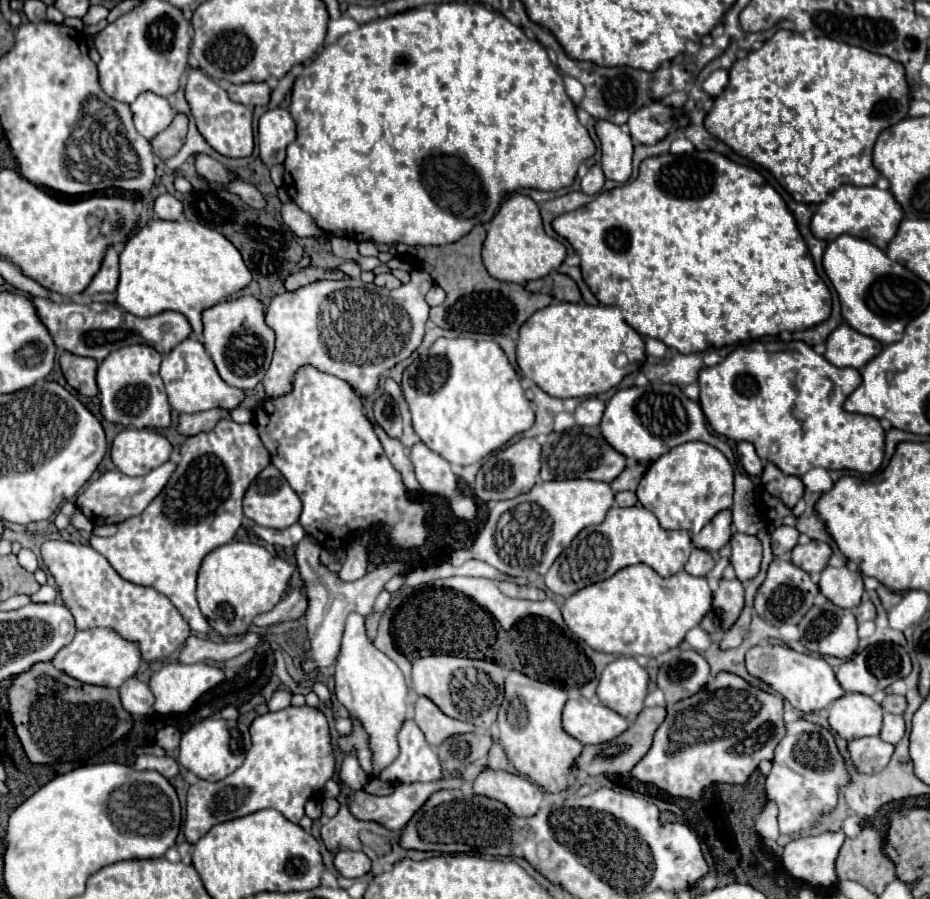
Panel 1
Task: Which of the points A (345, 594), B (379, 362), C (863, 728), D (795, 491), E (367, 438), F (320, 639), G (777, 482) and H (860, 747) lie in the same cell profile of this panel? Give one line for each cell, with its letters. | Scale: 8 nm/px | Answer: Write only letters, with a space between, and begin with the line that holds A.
A F
B
C
D G
E
H

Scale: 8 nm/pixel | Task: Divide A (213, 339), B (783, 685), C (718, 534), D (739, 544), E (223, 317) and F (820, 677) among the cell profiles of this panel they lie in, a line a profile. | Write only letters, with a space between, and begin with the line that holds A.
A E
B F
C
D

